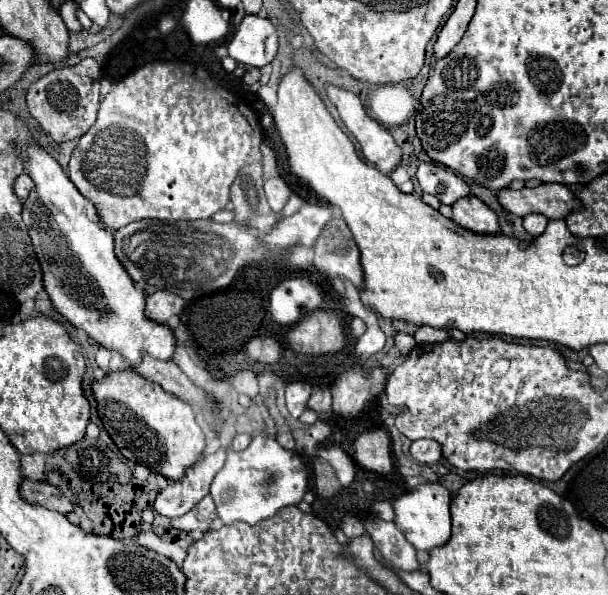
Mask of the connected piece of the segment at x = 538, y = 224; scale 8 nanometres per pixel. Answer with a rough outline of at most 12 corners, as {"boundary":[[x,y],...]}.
{"boundary":[[528,214],[524,230],[534,238],[544,232],[548,218]]}

